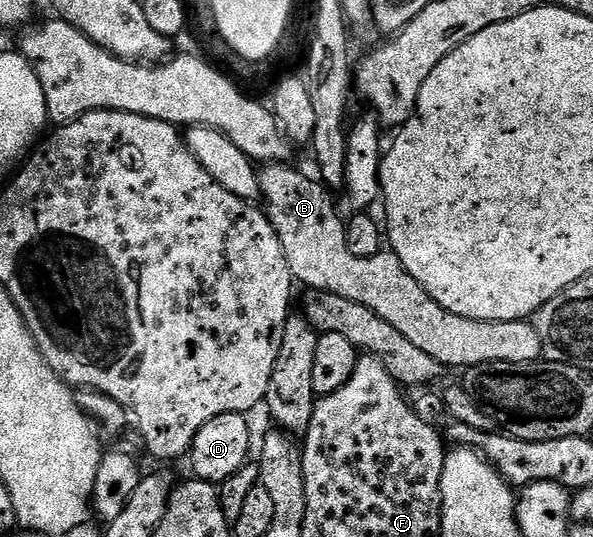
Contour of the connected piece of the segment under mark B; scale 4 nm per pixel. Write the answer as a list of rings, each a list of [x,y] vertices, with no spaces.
[[[288,162],[267,163],[260,168],[258,179],[261,186],[260,198],[265,199],[263,210],[265,216],[271,221],[275,233],[279,237],[279,245],[283,245],[283,257],[287,257],[287,265],[291,269],[294,280],[298,284],[302,283],[302,288],[311,291],[330,291],[339,297],[347,297],[347,301],[359,301],[371,309],[371,313],[379,313],[383,321],[388,321],[403,333],[403,337],[409,338],[418,348],[423,349],[423,353],[428,353],[430,357],[435,357],[447,369],[461,367],[468,369],[478,367],[484,363],[535,363],[542,358],[541,342],[539,333],[535,333],[532,322],[524,319],[507,321],[506,323],[488,323],[487,321],[475,321],[467,317],[459,317],[443,305],[439,305],[403,269],[399,257],[391,249],[382,249],[378,255],[370,259],[355,257],[351,249],[347,249],[347,233],[345,232],[346,220],[337,216],[337,211],[333,208],[333,199],[330,188],[324,183],[313,179],[309,175],[304,175],[301,171],[296,171],[293,167],[288,167]]]

